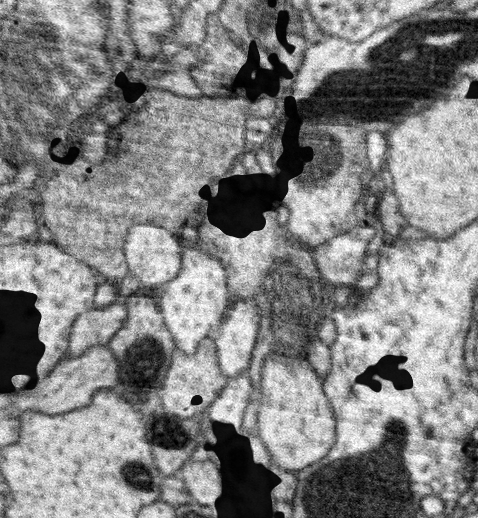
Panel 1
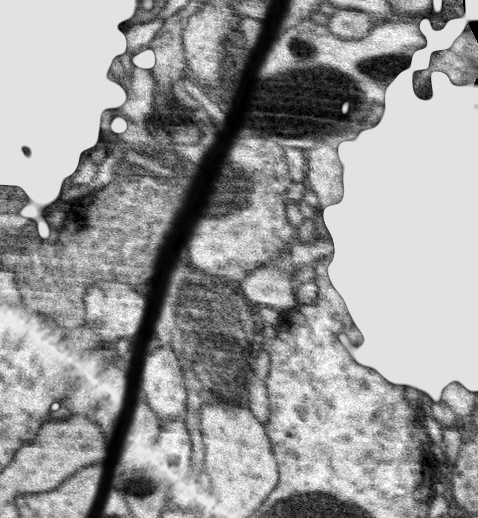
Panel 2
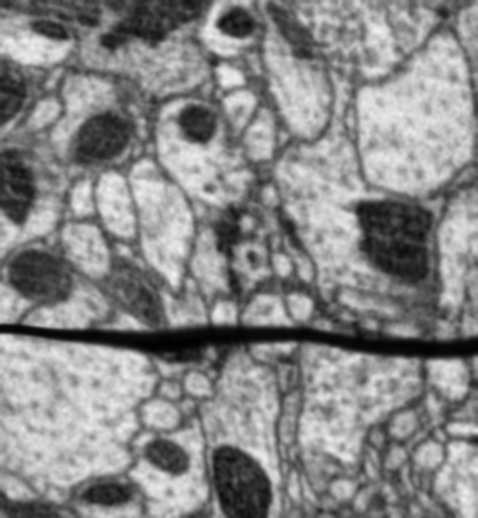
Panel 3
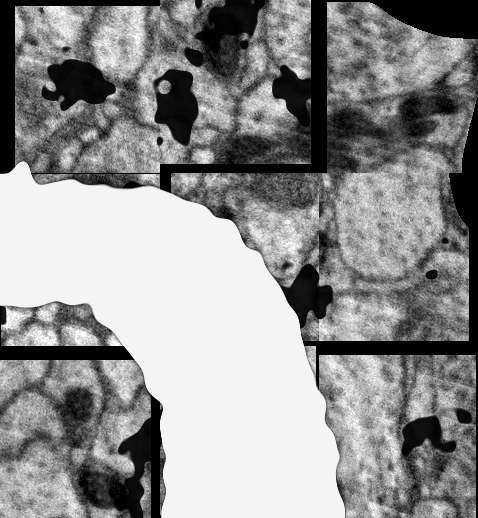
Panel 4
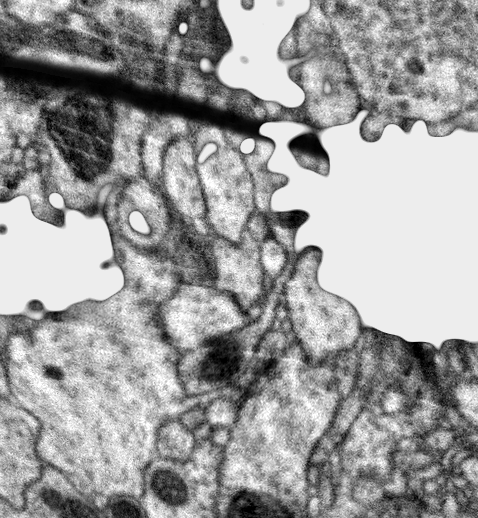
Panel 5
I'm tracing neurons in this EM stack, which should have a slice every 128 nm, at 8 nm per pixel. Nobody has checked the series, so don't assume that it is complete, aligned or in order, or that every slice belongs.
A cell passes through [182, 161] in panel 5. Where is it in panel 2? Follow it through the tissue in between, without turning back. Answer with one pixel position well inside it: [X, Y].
[114, 310]

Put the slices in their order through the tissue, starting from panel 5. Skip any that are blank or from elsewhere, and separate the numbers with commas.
5, 3, 4, 1, 2

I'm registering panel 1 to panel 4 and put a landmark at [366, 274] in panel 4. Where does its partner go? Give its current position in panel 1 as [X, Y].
[428, 225]

